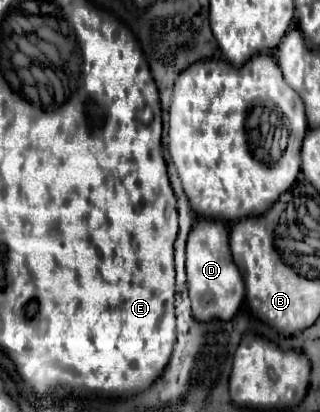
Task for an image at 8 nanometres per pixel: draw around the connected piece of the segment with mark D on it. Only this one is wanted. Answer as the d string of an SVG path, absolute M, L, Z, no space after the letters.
M199 219L187 239L187 289L193 317L207 323L209 319L233 319L245 297L245 283L229 251L229 235L223 223Z

